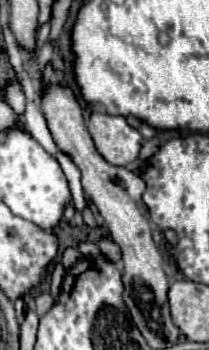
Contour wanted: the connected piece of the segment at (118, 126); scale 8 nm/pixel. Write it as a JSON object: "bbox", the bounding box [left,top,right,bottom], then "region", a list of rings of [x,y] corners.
{"bbox":[87,112,141,166],"region":[[[93,112],[87,130],[97,152],[115,166],[127,166],[141,150],[141,134],[127,124],[123,116]]]}

